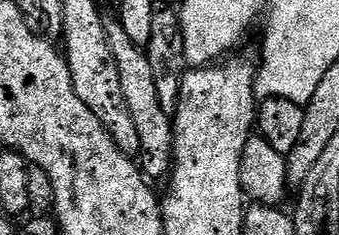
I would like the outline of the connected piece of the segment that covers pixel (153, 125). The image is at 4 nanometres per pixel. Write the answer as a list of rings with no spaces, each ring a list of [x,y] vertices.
[[[105,18],[107,44],[111,44],[111,56],[115,56],[115,68],[119,68],[119,84],[123,88],[123,100],[127,100],[127,112],[131,112],[131,120],[135,120],[135,128],[139,131],[140,157],[143,161],[143,173],[146,179],[170,177],[173,169],[173,120],[170,114],[163,112],[163,104],[159,104],[159,91],[155,89],[155,72],[151,72],[151,60],[148,53],[127,32],[123,32],[120,18]]]

